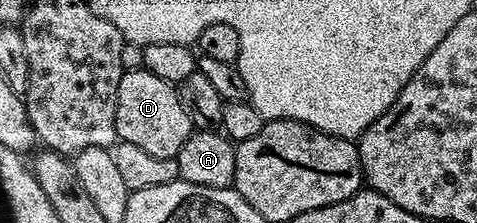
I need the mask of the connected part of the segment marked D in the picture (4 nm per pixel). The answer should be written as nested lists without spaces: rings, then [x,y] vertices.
[[[124,71],[117,89],[115,133],[122,142],[138,145],[153,153],[153,157],[173,159],[193,134],[193,128],[189,113],[181,109],[178,90],[172,84],[153,77],[148,71]]]

